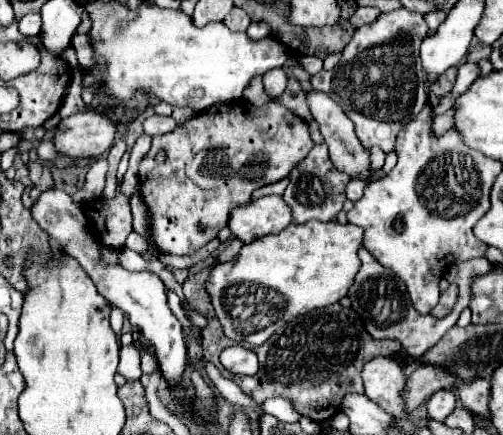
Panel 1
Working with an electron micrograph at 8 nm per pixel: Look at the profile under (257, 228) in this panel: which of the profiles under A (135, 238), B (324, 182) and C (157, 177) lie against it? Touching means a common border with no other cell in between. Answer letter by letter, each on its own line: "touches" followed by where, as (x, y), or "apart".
A: apart
B: touches (288, 207)
C: touches (233, 209)

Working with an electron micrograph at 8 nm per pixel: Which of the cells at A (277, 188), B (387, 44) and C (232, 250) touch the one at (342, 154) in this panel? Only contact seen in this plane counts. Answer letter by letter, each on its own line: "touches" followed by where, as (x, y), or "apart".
A: apart
B: touches (345, 114)
C: apart

